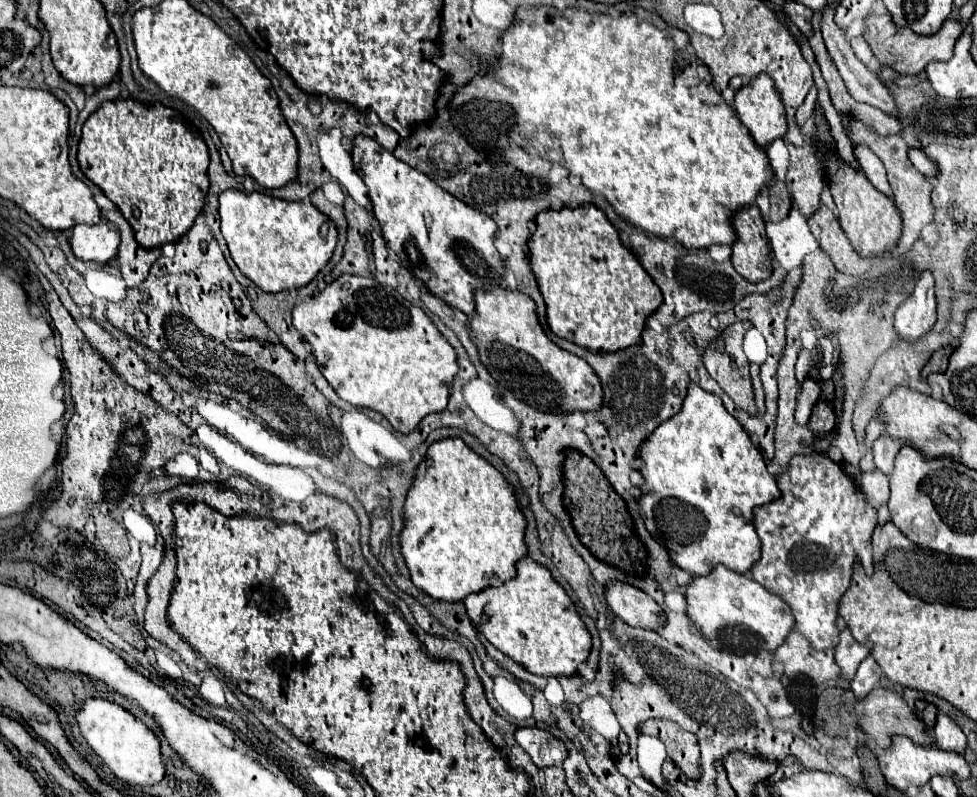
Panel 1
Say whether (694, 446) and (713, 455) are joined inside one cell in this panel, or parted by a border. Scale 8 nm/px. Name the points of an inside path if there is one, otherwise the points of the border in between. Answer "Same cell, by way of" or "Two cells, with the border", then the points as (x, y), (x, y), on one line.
Same cell, by way of (699, 435), (704, 443)

